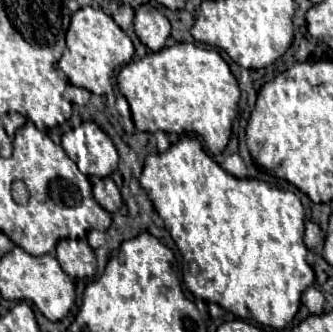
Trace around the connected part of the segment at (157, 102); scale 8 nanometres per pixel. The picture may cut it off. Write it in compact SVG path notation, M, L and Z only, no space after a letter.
M178 43L128 63L116 79L120 93L130 105L132 121L138 131L190 133L202 137L214 155L226 149L240 101L240 89L218 51L192 43Z

